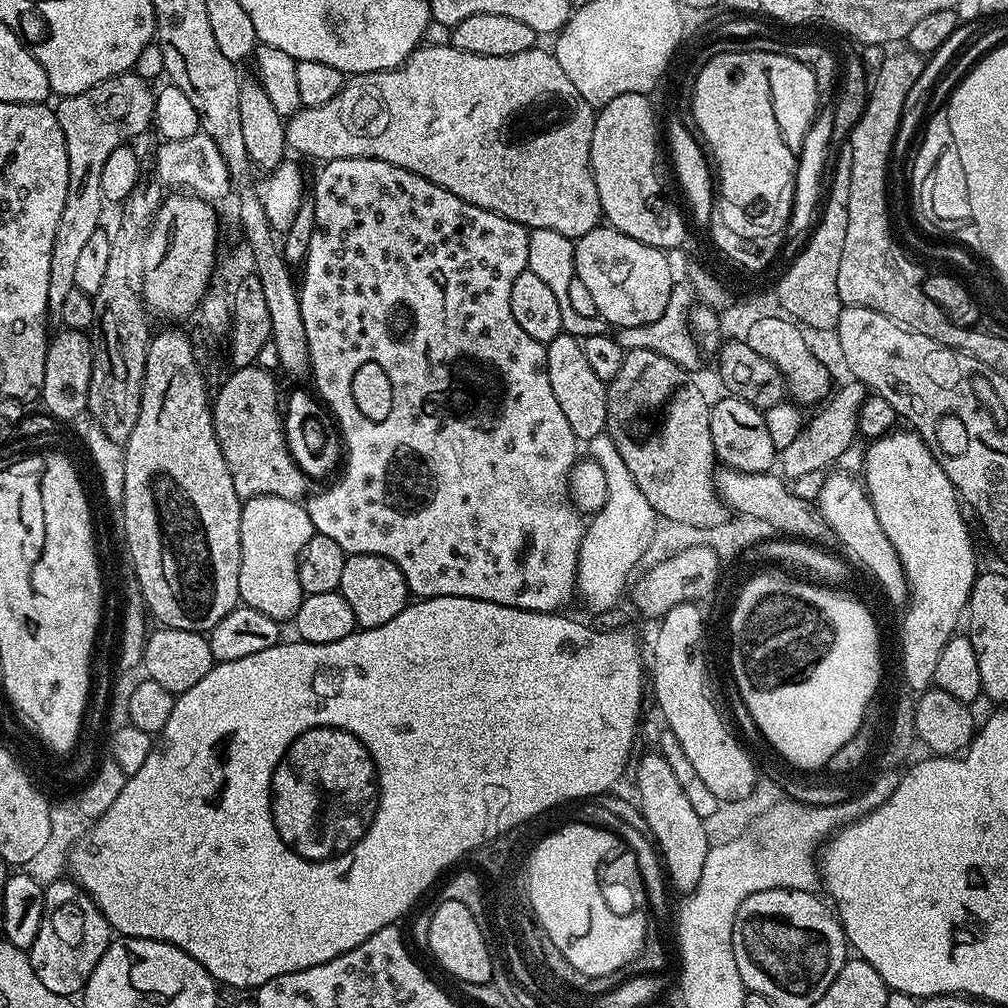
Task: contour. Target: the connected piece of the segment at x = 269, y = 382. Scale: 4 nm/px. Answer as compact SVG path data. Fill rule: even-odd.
M255 364L233 369L212 400L215 437L230 469L235 492L242 500L274 496L299 501L309 491L309 477L294 462L285 440L283 417L278 406L275 375Z

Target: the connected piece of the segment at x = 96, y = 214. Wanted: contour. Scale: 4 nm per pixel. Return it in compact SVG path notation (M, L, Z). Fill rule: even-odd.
M131 71L111 76L98 82L98 86L90 86L90 90L82 90L82 94L63 97L60 105L55 105L58 126L62 126L62 138L66 142L68 181L66 202L58 218L58 230L54 230L54 247L50 249L50 282L46 286L49 313L58 314L62 301L76 288L74 273L78 271L78 257L94 230L102 227L100 215L106 207L102 194L102 166L106 166L106 158L153 123L153 89L148 89L147 82L136 75Z

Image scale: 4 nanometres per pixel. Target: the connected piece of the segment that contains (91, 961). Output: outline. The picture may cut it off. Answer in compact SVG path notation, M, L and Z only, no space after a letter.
M61 878L45 887L42 926L38 926L38 938L34 938L28 952L28 961L34 966L34 974L38 974L38 982L42 982L42 986L46 986L46 990L69 998L83 993L90 974L94 974L94 966L98 966L98 958L102 958L102 954L106 954L109 943L110 929L106 918L79 884L71 879Z

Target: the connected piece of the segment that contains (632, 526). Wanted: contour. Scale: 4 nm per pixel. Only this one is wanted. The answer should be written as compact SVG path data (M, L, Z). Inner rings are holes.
M605 435L595 436L590 441L591 459L602 466L602 475L606 478L606 502L594 513L590 523L584 529L584 537L578 550L578 566L576 567L576 586L579 596L584 598L584 604L592 612L608 612L620 600L620 594L629 587L628 575L636 568L636 563L648 552L652 539L656 536L656 511L646 502L642 490L638 490L638 482L634 482L634 474L626 470L626 462L622 462L622 454L618 454L618 446Z

